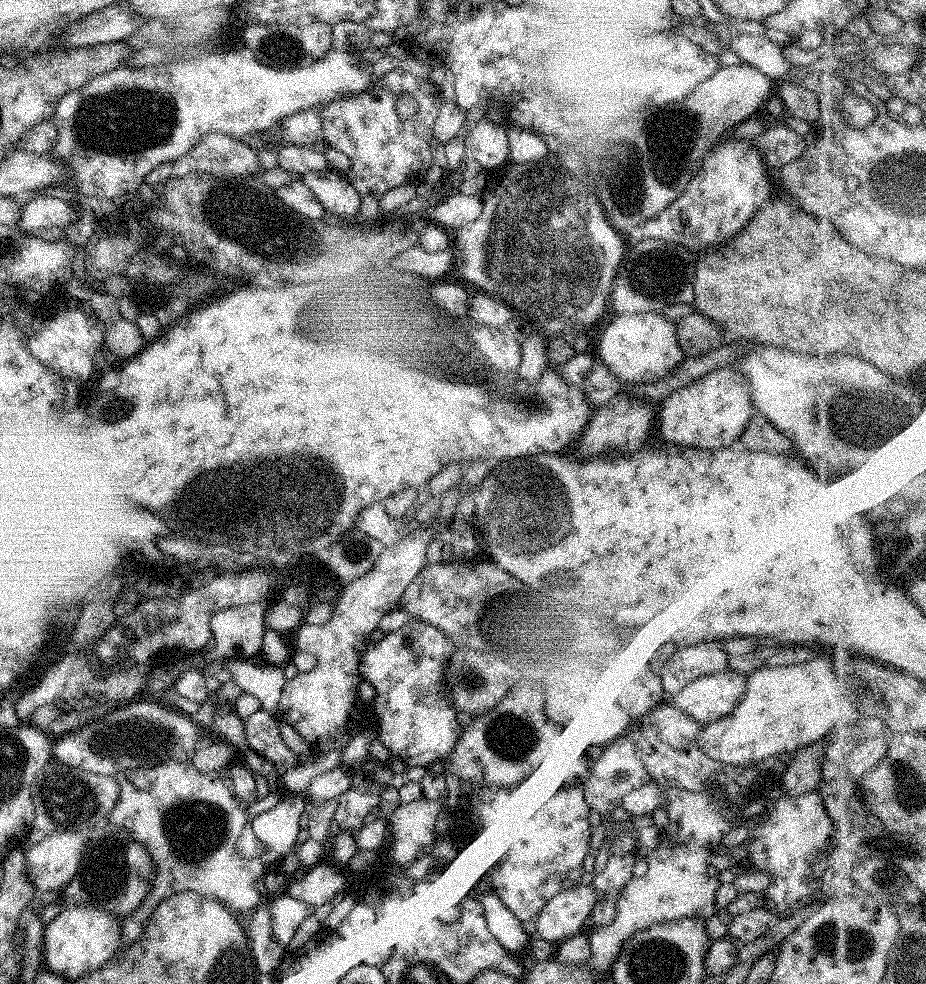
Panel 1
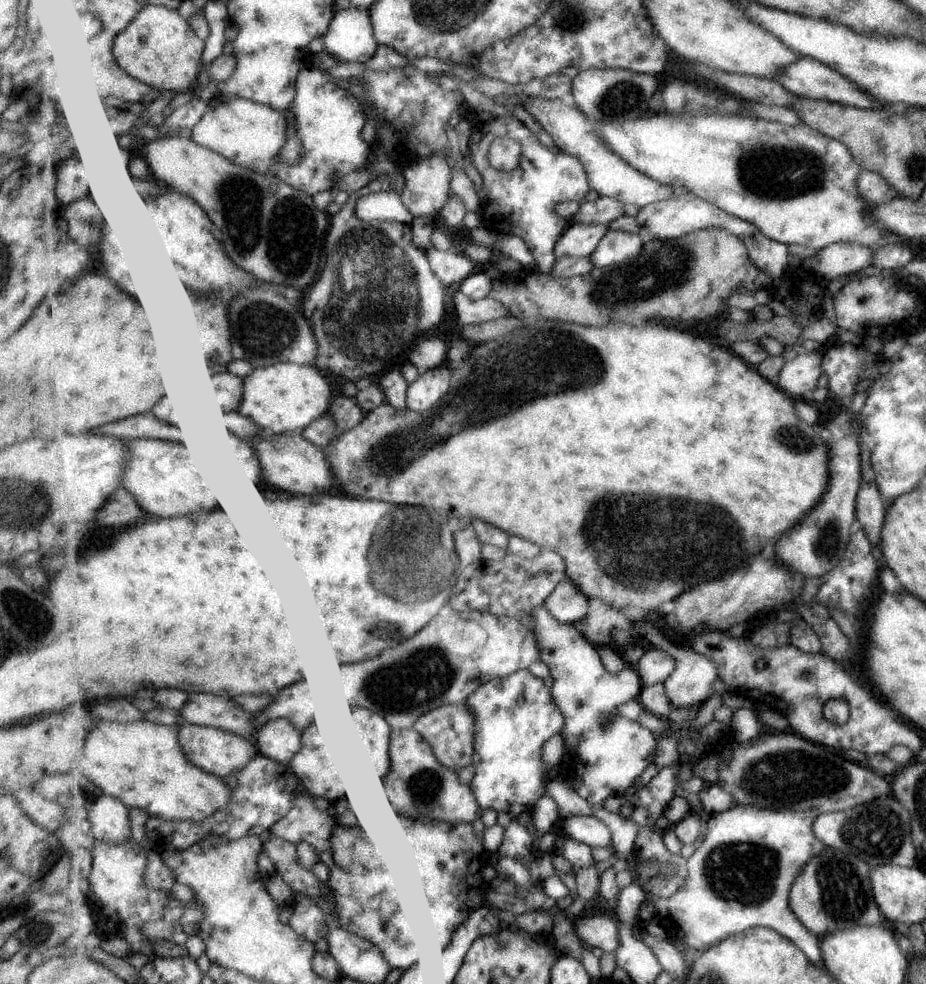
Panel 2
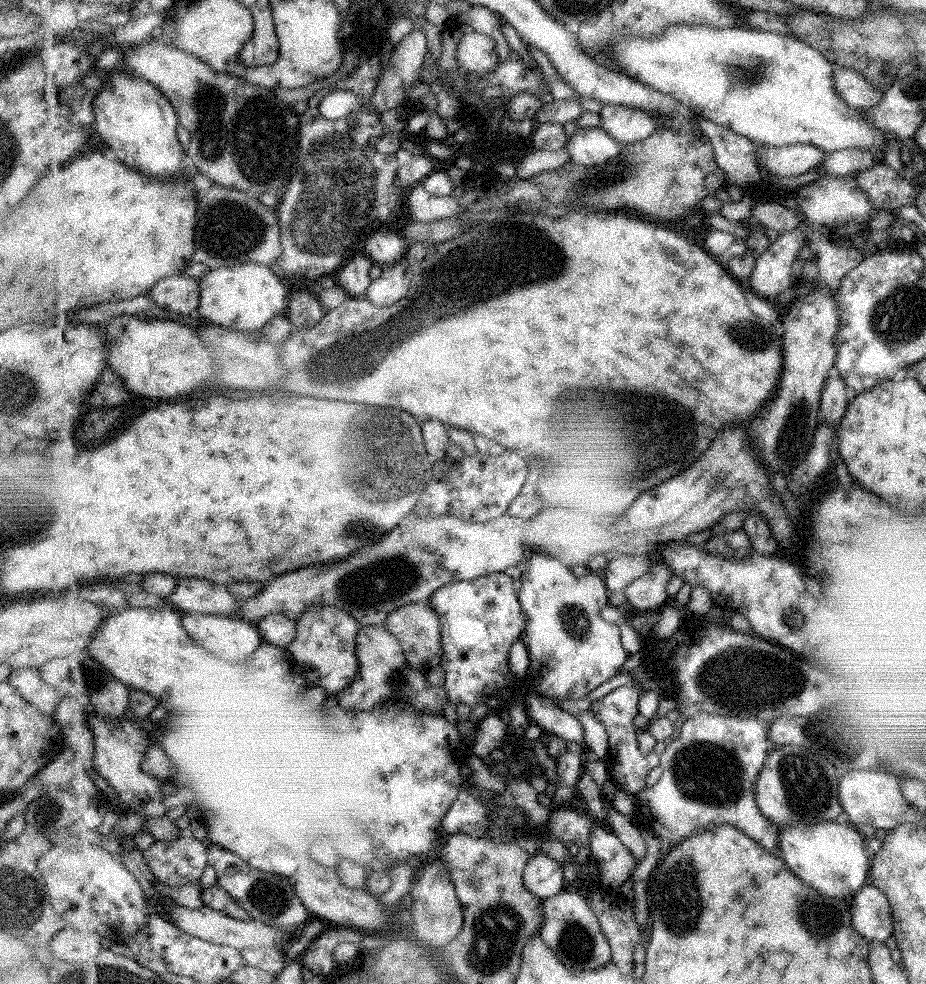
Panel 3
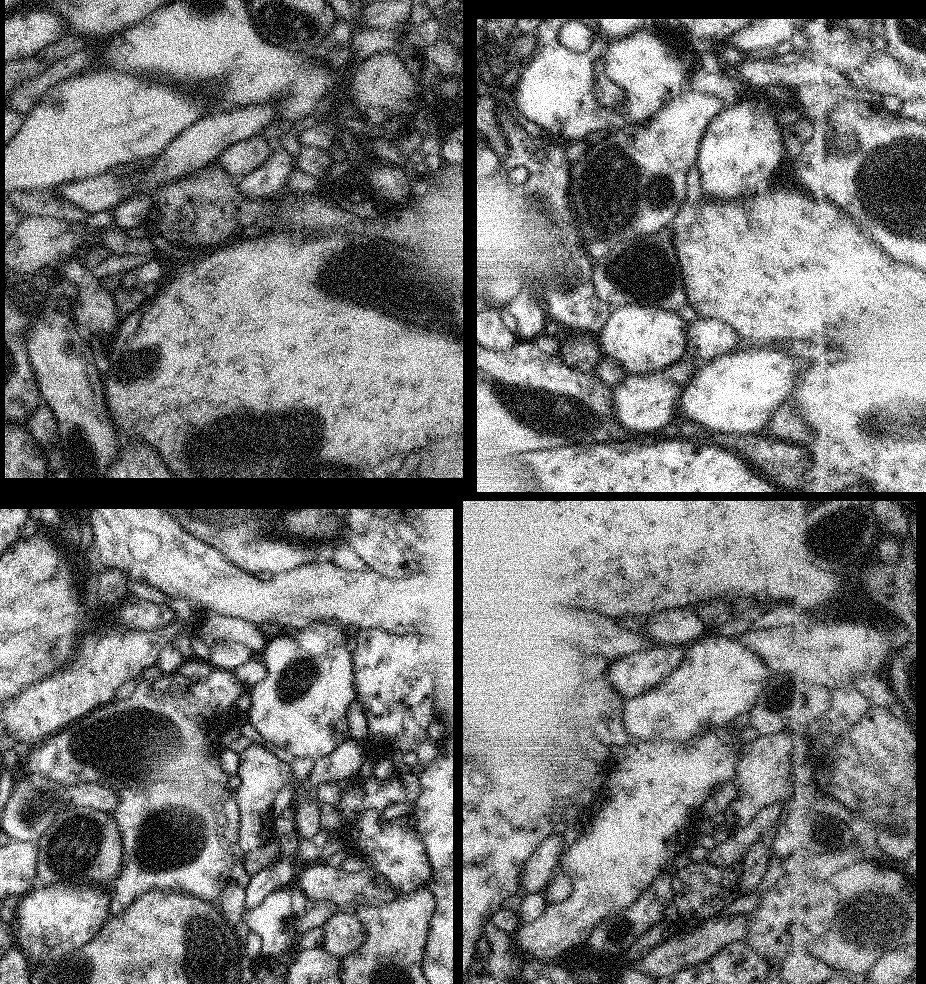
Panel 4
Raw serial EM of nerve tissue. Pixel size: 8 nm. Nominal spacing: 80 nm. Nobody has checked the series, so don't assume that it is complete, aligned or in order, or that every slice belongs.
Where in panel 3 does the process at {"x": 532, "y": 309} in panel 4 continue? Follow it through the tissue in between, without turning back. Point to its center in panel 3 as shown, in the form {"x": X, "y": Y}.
{"x": 354, "y": 277}

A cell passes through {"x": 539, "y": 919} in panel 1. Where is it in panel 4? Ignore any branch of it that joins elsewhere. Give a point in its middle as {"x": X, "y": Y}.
{"x": 535, "y": 870}

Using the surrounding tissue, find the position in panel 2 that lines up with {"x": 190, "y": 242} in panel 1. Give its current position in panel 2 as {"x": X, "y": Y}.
{"x": 721, "y": 289}

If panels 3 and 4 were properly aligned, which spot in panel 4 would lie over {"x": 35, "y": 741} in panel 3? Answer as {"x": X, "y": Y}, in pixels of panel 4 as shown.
{"x": 842, "y": 765}

